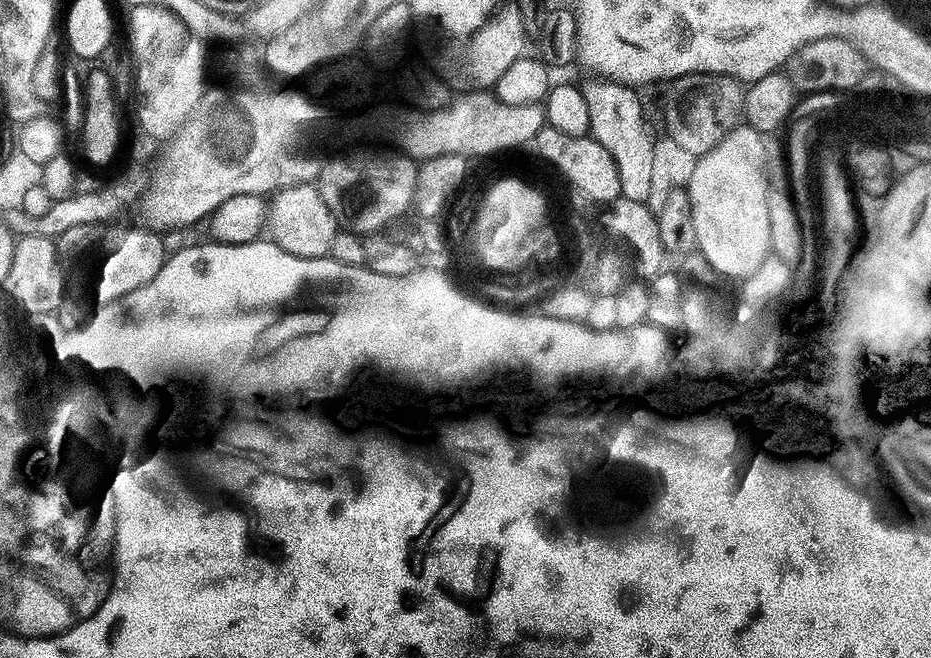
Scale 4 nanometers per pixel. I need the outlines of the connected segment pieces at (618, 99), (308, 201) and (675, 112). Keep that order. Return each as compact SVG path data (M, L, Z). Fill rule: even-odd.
M588 78L582 84L582 91L590 118L590 134L598 142L602 142L606 150L610 150L610 158L614 158L614 166L618 166L618 182L622 182L620 195L631 200L645 201L650 194L657 137L648 129L644 108L640 105L639 94L636 93L639 91L603 78Z
M315 183L283 188L271 197L266 232L272 243L282 250L302 258L328 256L330 242L334 242L334 234L337 231L334 214L330 214L330 206L322 202L322 194Z
M703 72L693 76L680 76L667 85L668 93L664 96L664 128L666 136L682 146L683 150L688 150L690 154L697 158L705 156L726 134L730 134L733 128L741 123L744 114L744 90L745 85L741 81L729 76L719 76Z

